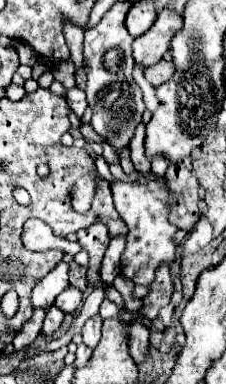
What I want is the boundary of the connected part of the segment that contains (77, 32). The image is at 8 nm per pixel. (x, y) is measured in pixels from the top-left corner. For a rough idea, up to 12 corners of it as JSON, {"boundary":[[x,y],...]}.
{"boundary":[[65,23],[75,67],[83,67],[83,29]]}

